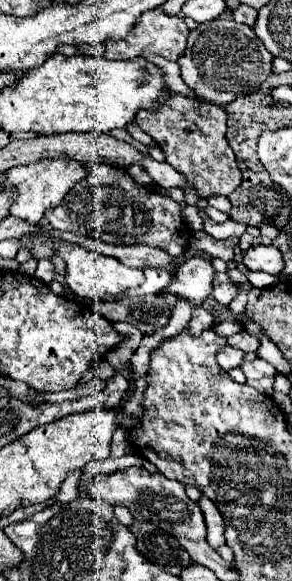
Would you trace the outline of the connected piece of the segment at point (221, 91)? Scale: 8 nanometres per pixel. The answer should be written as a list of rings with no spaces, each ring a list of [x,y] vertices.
[[[216,18],[212,22],[204,22],[196,30],[190,32],[188,44],[178,60],[180,76],[194,90],[200,102],[222,104],[232,102],[236,96],[248,96],[256,92],[262,82],[272,72],[272,54],[264,48],[254,30],[246,24],[238,24],[234,20]]]

